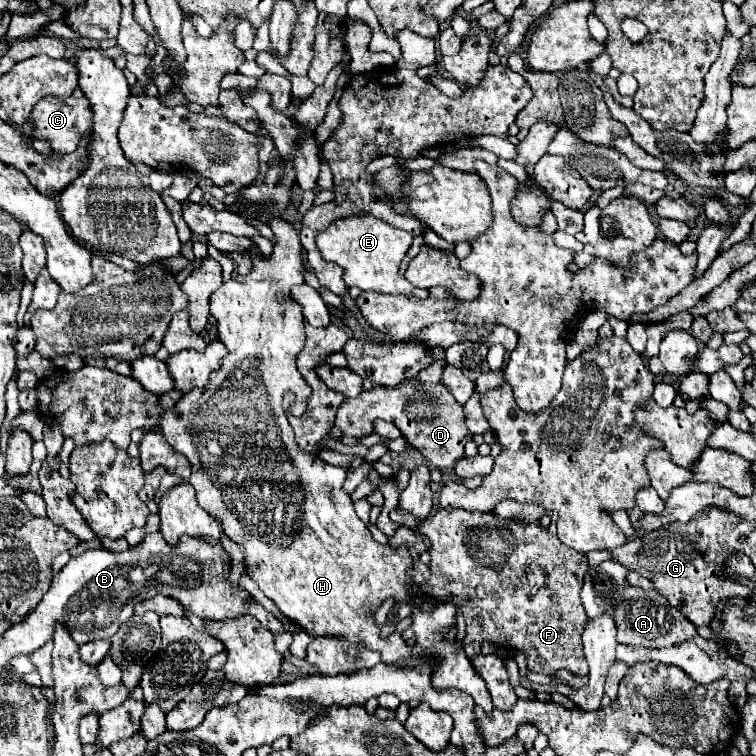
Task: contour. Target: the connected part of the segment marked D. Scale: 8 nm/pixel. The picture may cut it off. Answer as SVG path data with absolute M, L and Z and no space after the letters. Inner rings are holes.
M430 385L428 393L422 399L404 397L398 387L374 387L362 391L358 397L346 397L336 413L334 425L342 429L346 437L366 437L374 433L374 421L382 419L394 423L406 441L416 447L436 469L450 469L458 459L464 457L464 443L472 439L472 433L466 427L464 407L454 401L452 393L442 385ZM414 407L422 407L420 411Z

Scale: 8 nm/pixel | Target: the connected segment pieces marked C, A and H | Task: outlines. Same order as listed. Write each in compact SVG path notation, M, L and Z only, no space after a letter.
M44 97L36 103L32 121L36 121L34 139L46 139L54 153L72 153L84 129L92 127L92 107L86 97Z
M626 587L620 605L616 605L616 609L612 611L612 619L618 631L616 639L624 645L668 647L676 641L686 641L690 635L696 633L696 627L676 607L672 607L656 589Z
M278 217L270 223L270 227L276 235L270 259L250 257L254 261L252 273L234 273L228 283L220 285L220 289L212 293L210 313L218 319L218 337L228 350L220 369L212 373L206 389L194 389L192 393L182 395L174 409L164 411L164 417L160 417L162 433L176 453L188 457L192 465L188 483L196 489L200 507L214 513L214 519L220 521L224 533L244 547L246 573L288 619L296 621L310 637L334 635L348 641L362 641L366 647L380 651L384 663L408 661L418 665L418 657L422 653L430 653L438 661L432 673L434 687L468 691L476 705L480 705L486 713L492 713L494 705L488 697L488 689L484 681L476 677L464 647L458 639L451 644L442 633L444 627L456 627L456 607L452 603L440 605L434 611L422 611L414 605L412 631L416 635L416 647L408 647L400 633L380 637L380 629L376 627L370 611L378 609L386 597L396 597L398 601L406 599L406 581L408 571L412 569L412 557L404 545L392 549L390 545L380 545L372 539L368 527L358 519L350 495L342 489L350 469L328 465L314 453L302 451L294 441L292 427L282 407L282 397L286 391L300 391L310 397L312 391L296 369L296 355L304 345L304 317L300 313L300 305L292 305L292 301L288 301L290 289L304 283L304 255L298 233L294 233L290 223Z

